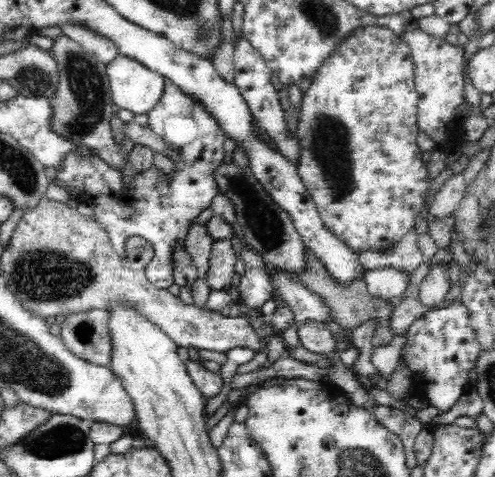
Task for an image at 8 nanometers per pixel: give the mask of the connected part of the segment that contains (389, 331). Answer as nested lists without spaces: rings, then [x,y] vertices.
[[[304,247],[304,256],[306,257],[306,266],[302,271],[300,269],[297,273],[299,282],[302,283],[308,290],[315,292],[328,306],[332,320],[336,324],[340,324],[342,328],[348,330],[358,330],[360,325],[368,321],[374,323],[374,336],[372,338],[372,345],[386,346],[392,342],[393,329],[392,329],[392,314],[393,306],[388,305],[386,299],[374,298],[369,293],[366,283],[362,277],[356,277],[349,285],[340,285],[338,281],[334,281],[334,277],[330,277],[328,269],[324,268],[318,257],[312,255],[310,249]]]

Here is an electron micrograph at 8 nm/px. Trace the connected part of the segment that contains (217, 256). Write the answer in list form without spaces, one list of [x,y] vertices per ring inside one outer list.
[[[230,240],[213,242],[206,281],[214,290],[226,290],[232,282],[238,258]]]

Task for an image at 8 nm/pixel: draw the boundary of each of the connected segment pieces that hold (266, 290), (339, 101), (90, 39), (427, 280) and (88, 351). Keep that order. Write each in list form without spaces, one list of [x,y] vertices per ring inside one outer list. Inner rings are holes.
[[[264,266],[246,268],[236,291],[243,303],[248,304],[250,310],[253,310],[251,320],[256,318],[256,310],[262,308],[263,304],[274,296],[269,274]]]
[[[361,26],[356,33],[351,34],[342,44],[333,50],[312,78],[311,84],[302,93],[302,104],[297,116],[297,137],[299,138],[298,164],[295,168],[299,177],[315,202],[317,211],[323,223],[336,235],[351,251],[377,250],[382,251],[390,246],[397,246],[398,242],[412,230],[416,214],[424,209],[424,196],[428,194],[431,182],[428,179],[427,164],[422,162],[422,151],[416,143],[419,128],[418,122],[419,96],[415,89],[415,74],[413,55],[409,46],[392,30],[382,26]]]
[[[59,26],[59,28],[64,35],[77,42],[82,50],[92,53],[98,62],[107,65],[116,58],[116,45],[108,37],[95,34],[94,30],[87,30],[86,26]]]
[[[440,263],[430,268],[419,288],[420,302],[425,306],[425,312],[433,311],[446,298],[449,289],[445,266]]]
[[[94,309],[70,314],[61,324],[60,337],[78,358],[94,366],[111,367],[112,345],[106,322],[110,313],[106,309]]]

